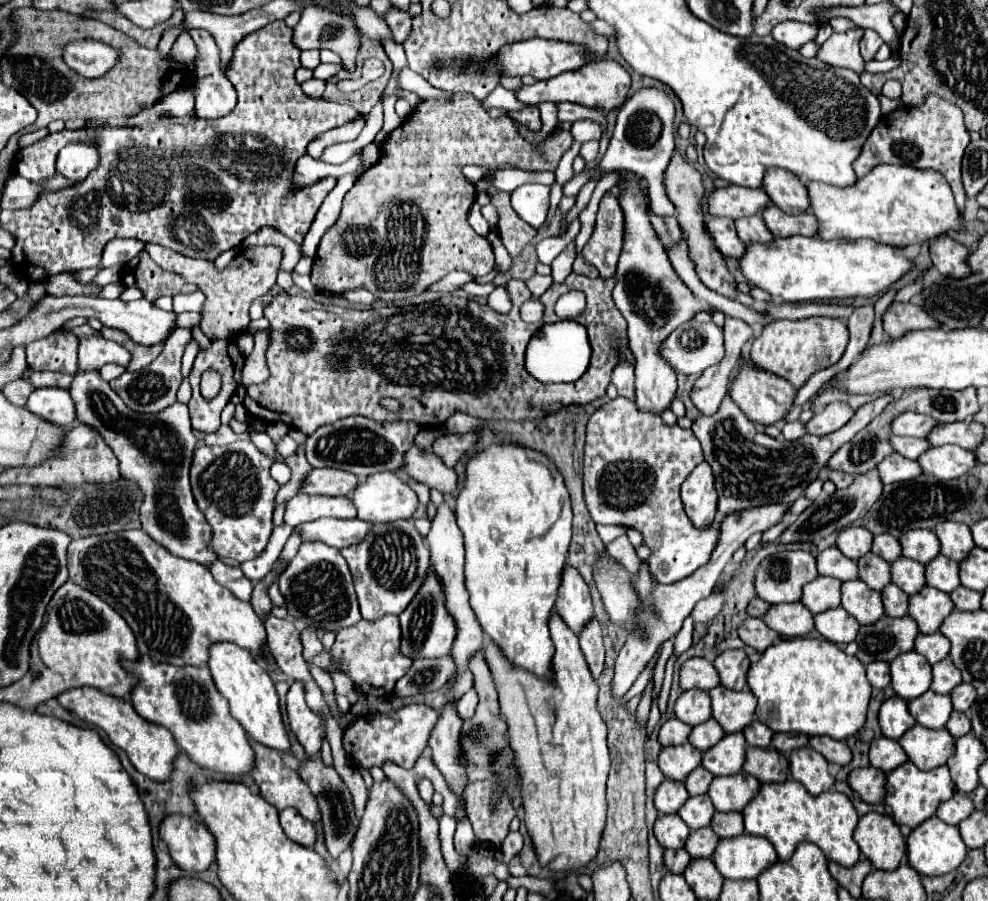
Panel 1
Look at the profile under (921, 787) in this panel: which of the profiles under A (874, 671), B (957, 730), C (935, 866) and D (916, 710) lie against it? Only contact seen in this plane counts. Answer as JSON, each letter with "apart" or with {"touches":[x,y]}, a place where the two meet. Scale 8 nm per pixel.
{"A":"apart","B":"apart","C":{"touches":[923,821]},"D":"apart"}

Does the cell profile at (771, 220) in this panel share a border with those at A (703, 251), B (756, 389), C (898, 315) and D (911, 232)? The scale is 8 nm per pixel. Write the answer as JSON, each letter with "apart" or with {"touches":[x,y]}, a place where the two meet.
{"A":"apart","B":"apart","C":"apart","D":{"touches":[817,220]}}

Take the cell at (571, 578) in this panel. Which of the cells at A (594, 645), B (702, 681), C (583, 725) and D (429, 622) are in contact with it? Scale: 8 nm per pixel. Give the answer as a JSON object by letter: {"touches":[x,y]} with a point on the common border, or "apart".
{"A":{"touches":[586,627]},"B":"apart","C":{"touches":[565,624]},"D":"apart"}

